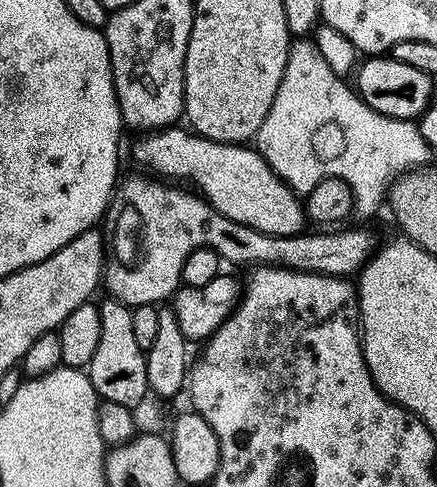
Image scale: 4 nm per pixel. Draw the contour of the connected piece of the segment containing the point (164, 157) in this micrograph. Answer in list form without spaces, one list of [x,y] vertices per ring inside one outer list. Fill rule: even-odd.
[[[167,126],[143,135],[146,137],[134,144],[135,162],[147,164],[155,177],[170,182],[191,180],[202,199],[220,214],[232,218],[232,222],[267,232],[269,236],[296,236],[303,231],[304,208],[299,197],[267,166],[258,151],[240,144],[216,144],[183,128]]]

